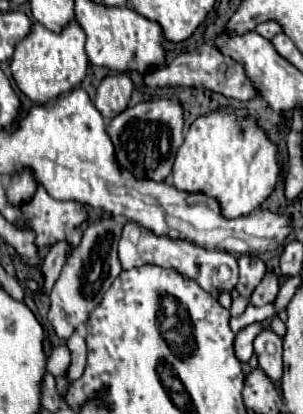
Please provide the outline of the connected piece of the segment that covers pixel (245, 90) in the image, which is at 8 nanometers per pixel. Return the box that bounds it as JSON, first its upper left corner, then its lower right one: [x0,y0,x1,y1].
[142,45,260,101]

